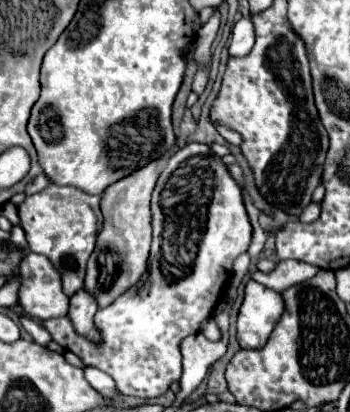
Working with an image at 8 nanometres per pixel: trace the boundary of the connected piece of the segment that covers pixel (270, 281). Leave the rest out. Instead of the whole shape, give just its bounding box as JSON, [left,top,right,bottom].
[252,260,318,294]

